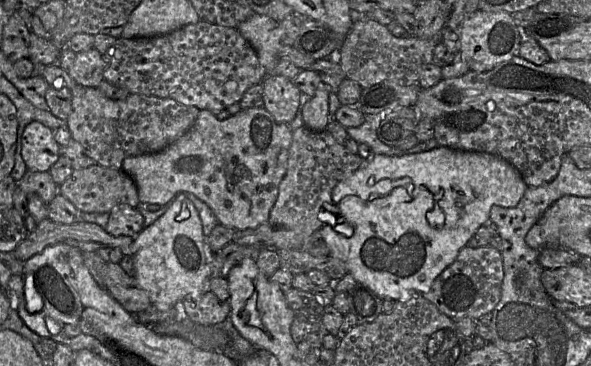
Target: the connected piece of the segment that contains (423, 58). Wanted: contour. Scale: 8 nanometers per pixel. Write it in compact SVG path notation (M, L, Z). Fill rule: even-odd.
M359 16L342 44L337 61L346 74L346 79L357 82L363 89L382 82L395 82L399 85L419 84L425 67L433 63L434 50L442 42L442 34L431 39L418 37L396 37L390 30L368 16Z

